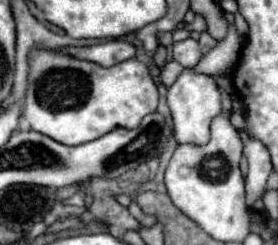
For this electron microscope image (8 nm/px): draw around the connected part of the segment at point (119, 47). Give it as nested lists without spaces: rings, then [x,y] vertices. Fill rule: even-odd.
[[[111,40],[111,42],[103,42],[103,44],[95,44],[95,46],[87,46],[87,48],[77,48],[77,46],[67,46],[61,48],[65,54],[79,58],[79,60],[87,60],[87,62],[95,62],[99,66],[115,66],[123,60],[129,60],[135,56],[135,46],[121,42],[121,40]]]

